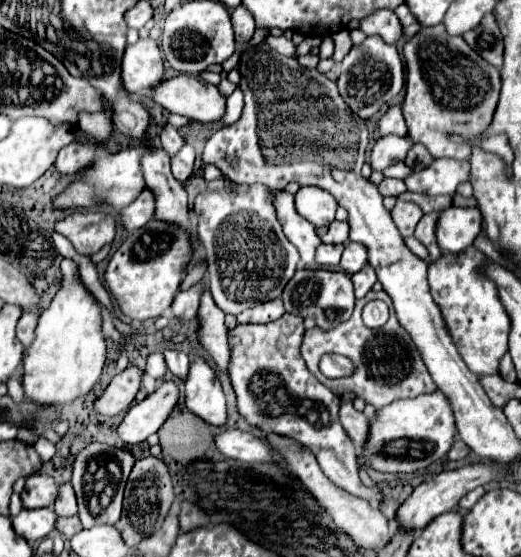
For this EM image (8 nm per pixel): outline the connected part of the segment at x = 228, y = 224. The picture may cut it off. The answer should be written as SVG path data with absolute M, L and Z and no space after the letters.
M243 185L235 191L203 191L195 199L199 237L207 249L209 289L219 309L231 315L281 297L299 263L299 251L281 231L265 185Z

